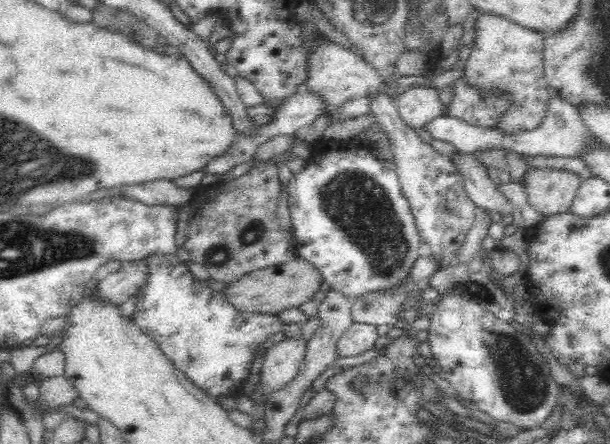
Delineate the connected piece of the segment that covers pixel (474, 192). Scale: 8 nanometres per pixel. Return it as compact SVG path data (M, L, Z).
M461 154L454 163L461 174L469 199L477 208L495 211L502 215L512 215L512 203L497 188L487 176L486 165L477 161L476 155Z

